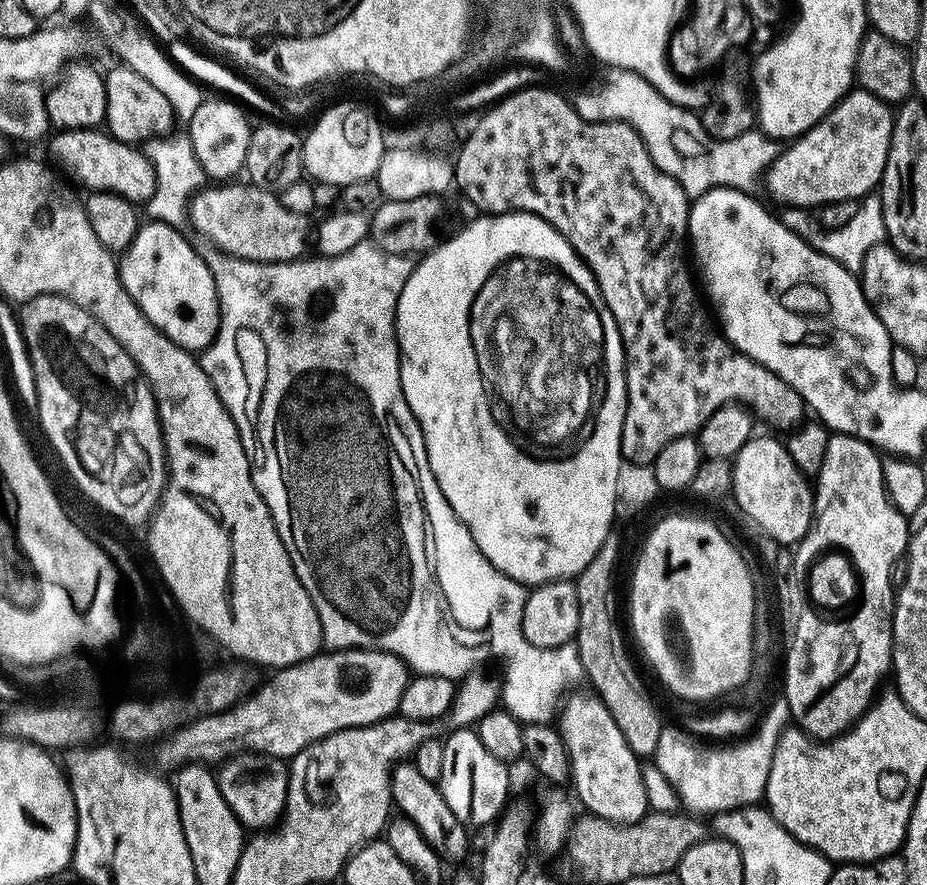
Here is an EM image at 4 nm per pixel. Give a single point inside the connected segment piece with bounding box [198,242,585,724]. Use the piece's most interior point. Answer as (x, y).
(306, 361)

